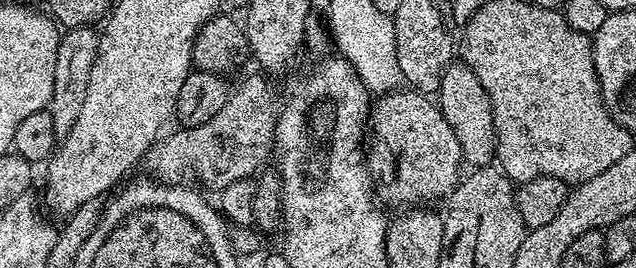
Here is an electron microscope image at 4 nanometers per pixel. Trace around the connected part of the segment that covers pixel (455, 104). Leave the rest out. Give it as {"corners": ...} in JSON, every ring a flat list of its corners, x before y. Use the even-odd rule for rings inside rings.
{"corners":[[455,60,443,72,443,84,436,92,435,101,441,107,443,120,451,124,455,140,459,140,461,157,470,167,488,166,497,156,497,137,495,136,495,112,491,112,491,100,487,88,479,84,479,76,471,72,466,62]]}

